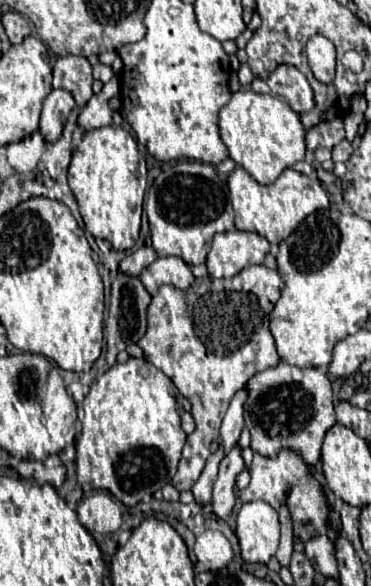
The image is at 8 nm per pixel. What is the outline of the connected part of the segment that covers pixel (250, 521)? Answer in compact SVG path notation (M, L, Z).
M264 501L242 505L236 519L236 537L240 543L240 557L246 563L268 563L278 549L278 513Z

